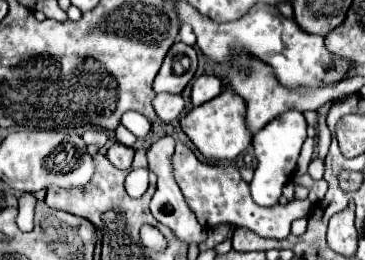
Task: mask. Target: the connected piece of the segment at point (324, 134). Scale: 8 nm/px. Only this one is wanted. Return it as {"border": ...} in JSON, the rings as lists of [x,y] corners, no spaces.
{"border":[[[345,95],[343,97],[339,97],[339,99],[333,99],[333,101],[329,101],[329,103],[325,103],[323,107],[319,107],[317,109],[317,113],[319,113],[319,125],[318,125],[318,134],[317,134],[317,147],[318,147],[318,158],[325,159],[328,154],[329,147],[331,144],[331,132],[326,125],[327,113],[329,113],[329,109],[337,103],[337,101],[341,101],[341,99],[345,99]]]}

